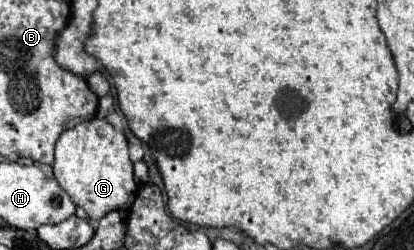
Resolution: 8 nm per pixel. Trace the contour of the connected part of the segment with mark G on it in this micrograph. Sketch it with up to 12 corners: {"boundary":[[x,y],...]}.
{"boundary":[[103,118],[61,134],[53,174],[91,220],[137,196],[127,138]]}

